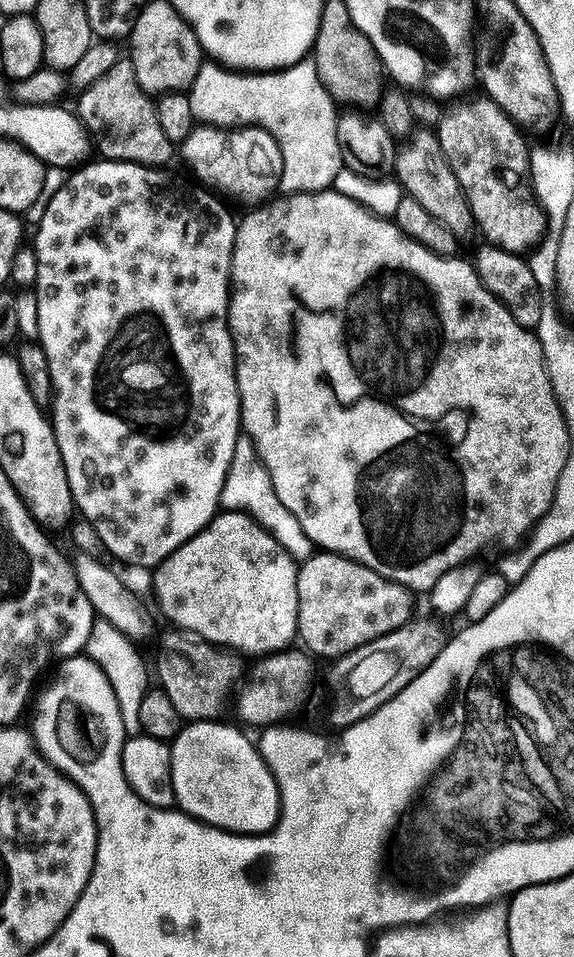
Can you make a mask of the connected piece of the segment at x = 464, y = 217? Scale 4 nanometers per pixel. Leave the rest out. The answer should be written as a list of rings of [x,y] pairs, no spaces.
[[[423,126],[417,127],[396,153],[395,179],[401,189],[419,202],[450,234],[457,238],[468,236],[476,228],[476,219],[466,202],[466,194],[462,186],[458,186],[458,178],[454,178],[454,170],[450,170],[450,162],[446,162],[446,154],[442,154],[440,140],[435,131]]]

